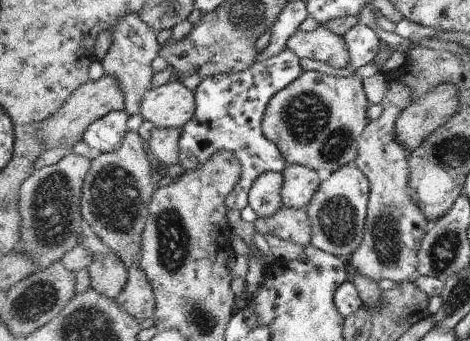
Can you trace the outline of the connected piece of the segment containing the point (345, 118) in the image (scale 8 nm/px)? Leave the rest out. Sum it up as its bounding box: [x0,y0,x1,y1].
[261,71,368,171]

